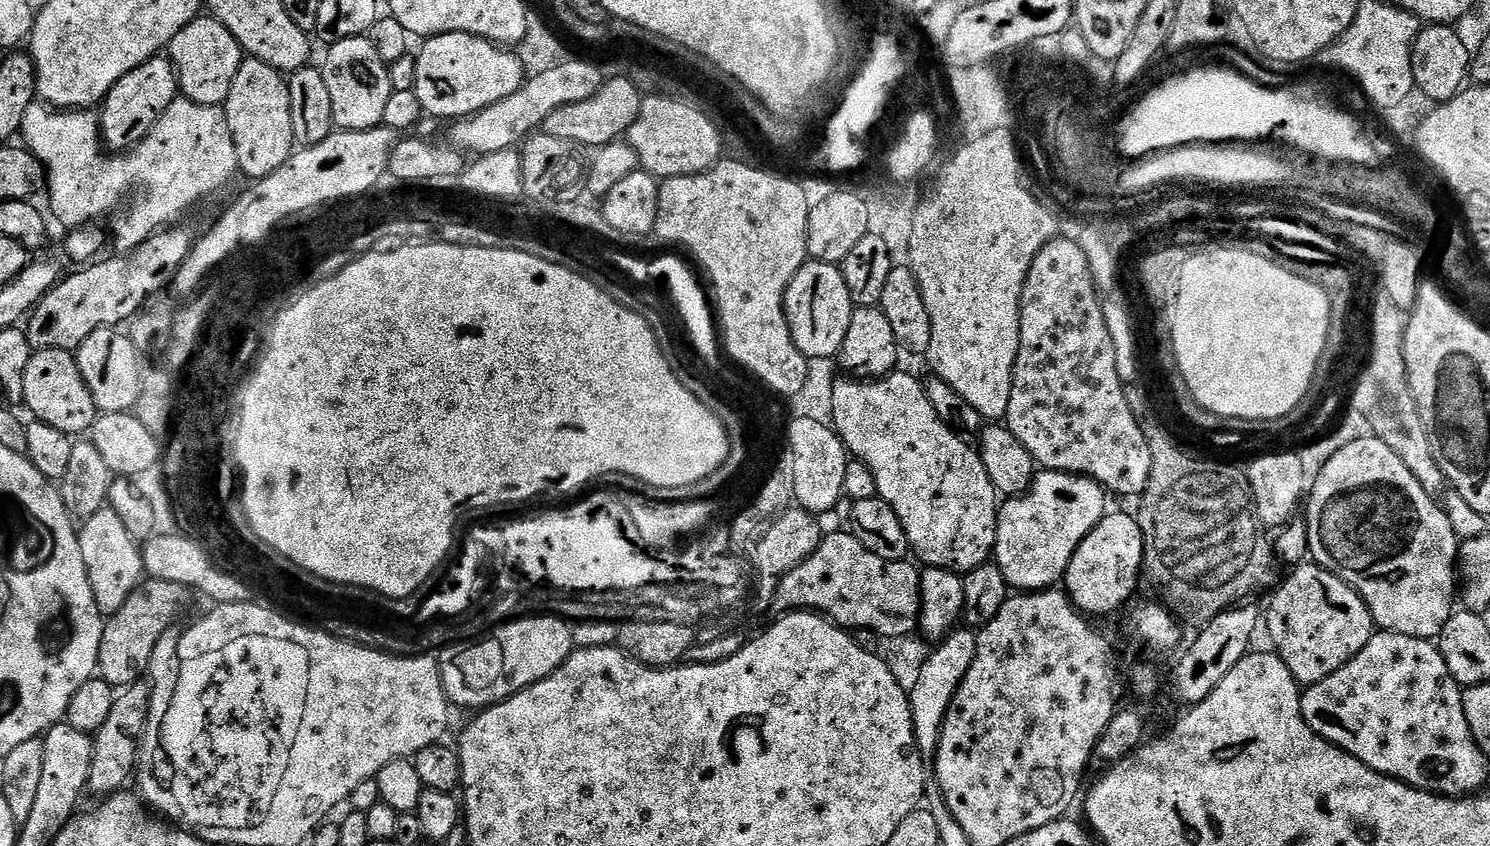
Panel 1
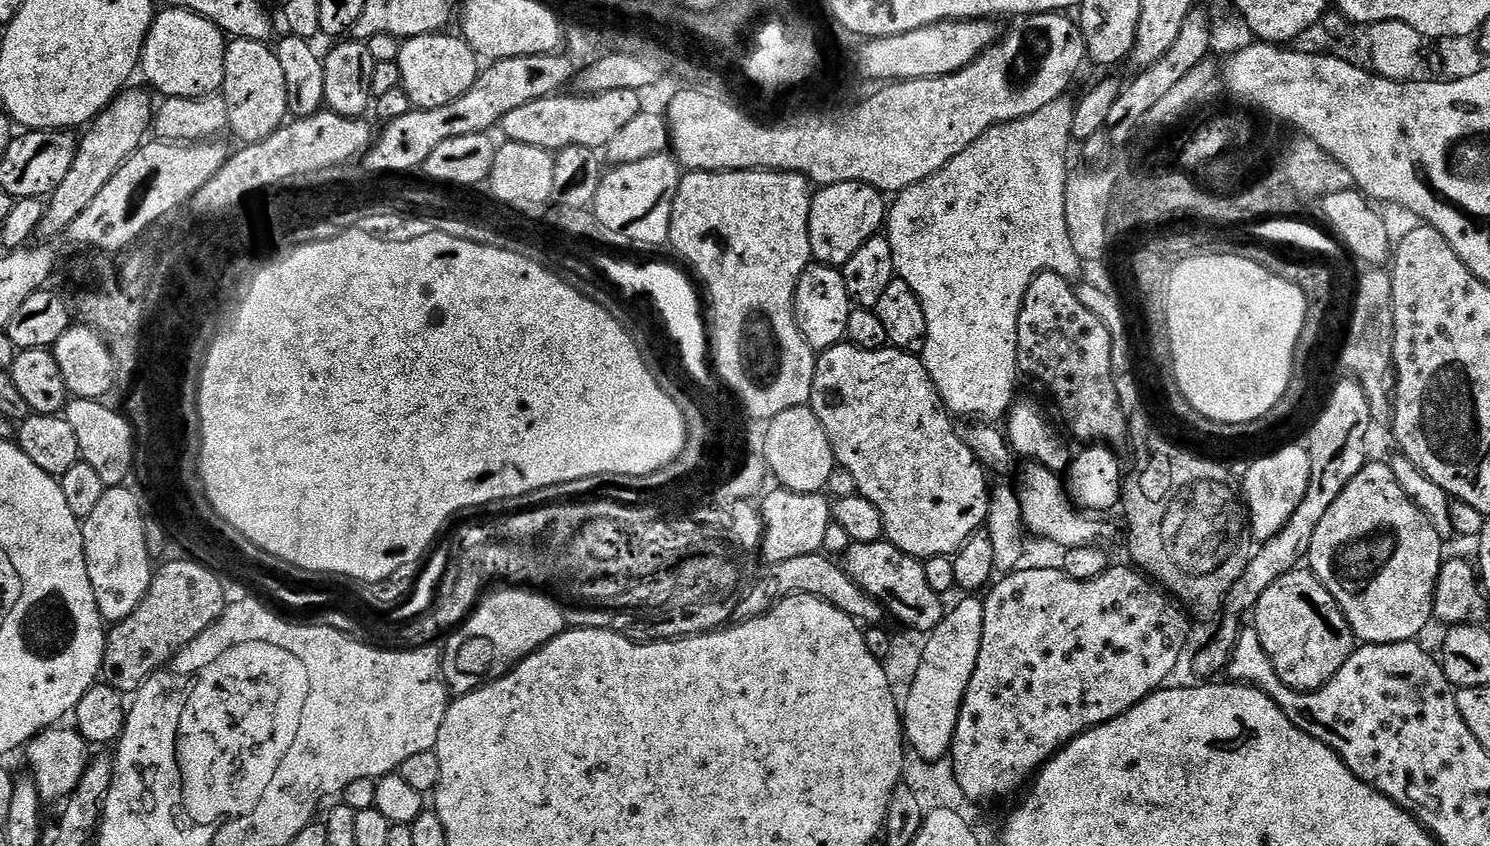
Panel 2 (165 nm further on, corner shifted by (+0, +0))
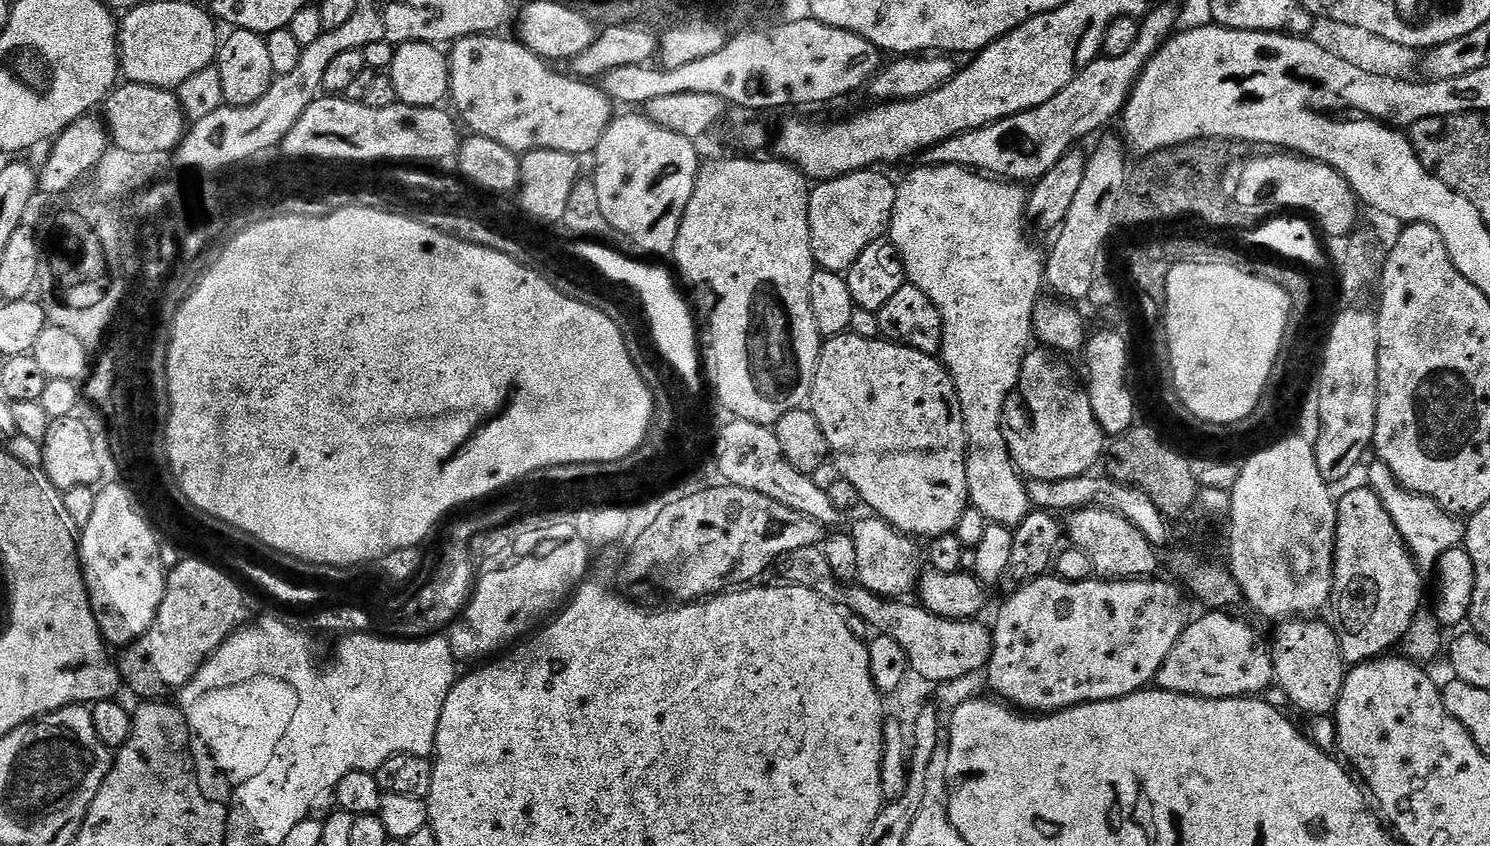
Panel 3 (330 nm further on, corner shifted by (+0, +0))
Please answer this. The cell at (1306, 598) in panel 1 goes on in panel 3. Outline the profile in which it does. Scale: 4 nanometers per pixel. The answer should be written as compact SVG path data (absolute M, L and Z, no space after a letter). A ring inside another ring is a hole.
M1293 618L1279 625L1276 637L1270 640L1270 668L1274 680L1280 683L1279 691L1288 696L1293 709L1308 712L1309 717L1327 716L1335 713L1336 703L1344 685L1346 665L1340 654L1340 639L1336 636L1335 627L1331 623L1323 624L1320 618Z

